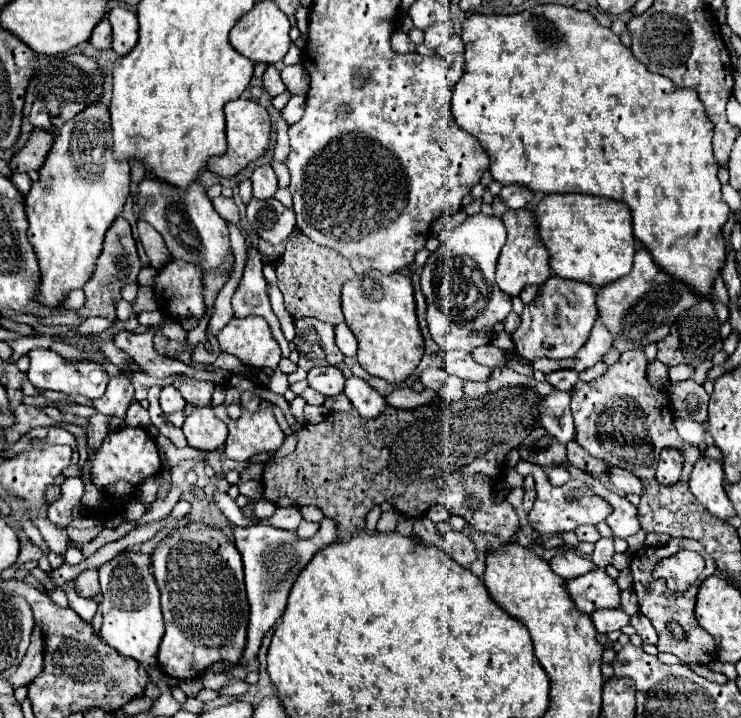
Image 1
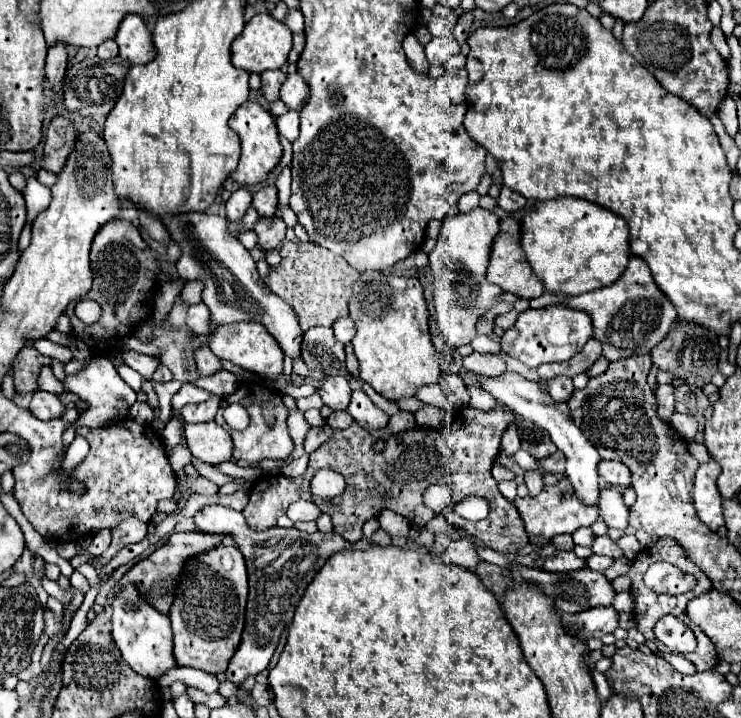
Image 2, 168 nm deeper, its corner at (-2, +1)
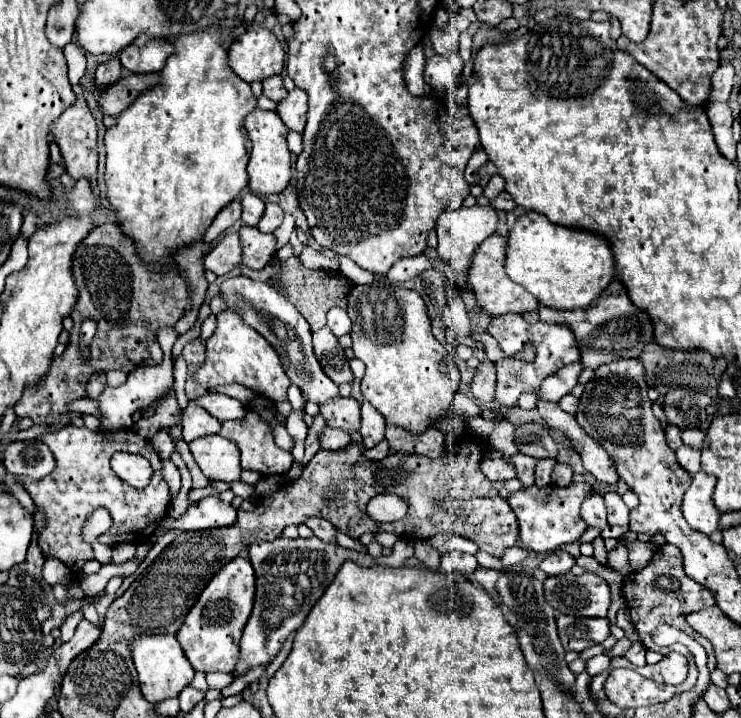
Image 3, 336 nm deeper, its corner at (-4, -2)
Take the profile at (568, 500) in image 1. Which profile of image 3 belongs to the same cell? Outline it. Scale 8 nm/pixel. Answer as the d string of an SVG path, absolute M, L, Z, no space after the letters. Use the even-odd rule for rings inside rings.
M572 483L568 487L548 485L544 489L532 487L528 491L516 491L508 497L508 503L512 511L518 517L520 525L520 541L534 549L534 551L554 551L562 543L578 541L580 535L586 531L588 525L584 525L584 519L580 517L580 503L590 489L588 483ZM558 491L558 493L556 493Z

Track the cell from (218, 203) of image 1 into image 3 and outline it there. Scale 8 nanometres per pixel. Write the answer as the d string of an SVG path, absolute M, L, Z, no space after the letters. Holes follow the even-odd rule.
M246 193L240 197L240 203L242 203L242 223L256 225L264 213L264 201L258 195Z

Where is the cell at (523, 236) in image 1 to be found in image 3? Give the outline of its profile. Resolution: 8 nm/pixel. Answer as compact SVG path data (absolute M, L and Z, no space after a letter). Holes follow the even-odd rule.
M494 233L488 237L478 249L472 259L470 271L468 271L468 285L474 291L478 305L490 313L490 315L504 315L504 313L524 313L524 311L536 311L540 303L520 285L516 285L506 273L504 273L504 257L508 249L508 237Z

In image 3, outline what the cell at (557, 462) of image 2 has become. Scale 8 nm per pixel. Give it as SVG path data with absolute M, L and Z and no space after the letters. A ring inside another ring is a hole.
M514 455L510 457L510 461L516 465L516 471L518 471L518 479L522 481L524 489L530 489L535 483L535 468L536 461L534 457L528 457L528 455Z

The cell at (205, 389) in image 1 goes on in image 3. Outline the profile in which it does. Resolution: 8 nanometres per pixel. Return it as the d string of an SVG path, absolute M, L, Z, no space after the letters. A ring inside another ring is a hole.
M190 403L182 411L182 439L190 443L196 437L212 433L220 433L220 421L216 421L216 417L212 417L206 409Z

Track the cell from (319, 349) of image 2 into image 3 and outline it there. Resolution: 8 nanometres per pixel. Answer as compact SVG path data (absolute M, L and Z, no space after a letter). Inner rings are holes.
M322 327L312 333L312 345L316 359L320 361L324 373L334 381L334 383L350 383L354 381L348 359L344 355L344 349L340 351L338 339L332 335L328 327Z

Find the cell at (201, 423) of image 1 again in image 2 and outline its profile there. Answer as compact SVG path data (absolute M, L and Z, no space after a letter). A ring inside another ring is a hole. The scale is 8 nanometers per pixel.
M216 422L186 426L184 432L194 458L214 466L232 460L232 438Z

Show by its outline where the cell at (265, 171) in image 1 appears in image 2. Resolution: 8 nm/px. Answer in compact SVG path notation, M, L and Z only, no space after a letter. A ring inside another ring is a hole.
M266 186L254 194L252 206L256 208L260 218L274 218L276 204L278 204L278 192L274 186Z

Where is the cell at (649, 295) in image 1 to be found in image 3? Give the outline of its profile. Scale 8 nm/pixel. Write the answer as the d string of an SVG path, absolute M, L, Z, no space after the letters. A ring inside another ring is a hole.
M614 279L612 285L592 303L588 309L576 309L572 313L556 313L556 309L538 309L540 321L544 323L566 323L572 327L576 341L580 345L580 359L584 367L598 369L598 365L628 359L628 357L640 357L644 345L652 343L652 321L648 321L648 313L644 309L636 309L632 305L624 283L620 279Z

